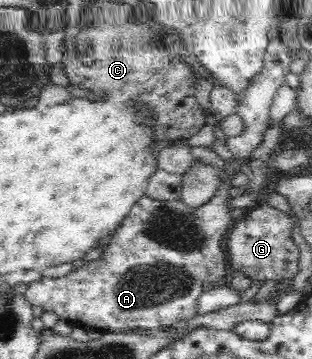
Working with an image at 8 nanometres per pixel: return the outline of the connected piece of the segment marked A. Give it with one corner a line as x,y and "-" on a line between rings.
276,24
270,30
270,45
268,45
266,49
266,55
264,56
264,71
258,75
258,77
254,77
251,79
250,85
240,93
237,93
237,99
240,99
240,103
237,106
237,113
240,118
242,118
242,122
244,123
244,130
237,137
228,137
224,142
226,147
230,150
231,159
224,160
224,167
220,169
219,172
219,181
218,187
212,195
212,199
208,199
205,203
202,203
200,207
189,207
186,205
186,202
181,199
176,199
172,201
162,201
152,199
151,197
142,196
133,206
132,209
128,212
128,215
120,222
120,225
114,230
112,234
112,238
110,239
108,245
102,248
102,253
98,259
92,262
84,262
84,265
80,269
74,269
70,271
68,275
64,275
58,278
51,278
42,276
38,281
31,282
27,284
27,289
25,293
25,298
28,300
28,303
32,305
40,305
43,307
44,311
54,311
56,315
58,315
59,319
68,320
70,323
78,325
78,327
82,327
90,330
97,330
101,333
122,333
128,331
137,331
138,329
150,329
152,331
159,331
162,329
166,329
170,326
173,326
179,321
186,321
191,318
195,318
199,314
197,313
197,303
198,297
202,295
202,285
204,283
215,283
222,284
222,279
227,275
226,266
227,266
227,254
225,250
225,246
223,245
224,237
227,236
228,229
231,228
231,225
234,224
234,219
232,218
230,211
232,209
231,201
233,200
233,196
230,195
229,190
234,186
232,181
235,177
241,172
241,169
244,165
249,165
249,158
252,155
252,152
263,143
265,133
270,128
269,119
270,119
270,106
272,105
274,95
278,91
278,87
285,83
286,75
290,72
290,64
294,59
294,54
292,54
292,50
286,47
286,45
282,44
282,39
280,38
280,31
278,31
278,27

